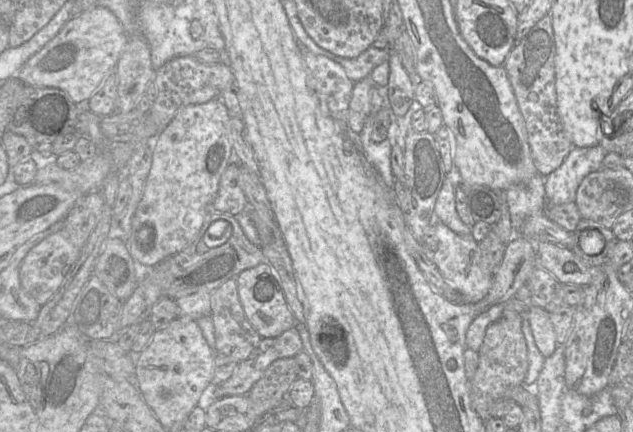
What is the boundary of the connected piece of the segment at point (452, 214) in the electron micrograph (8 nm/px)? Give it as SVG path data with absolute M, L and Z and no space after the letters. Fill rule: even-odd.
M445 177L435 201L433 213L453 232L460 235L471 234L470 227L461 221L456 212L454 191L455 186L453 182Z

